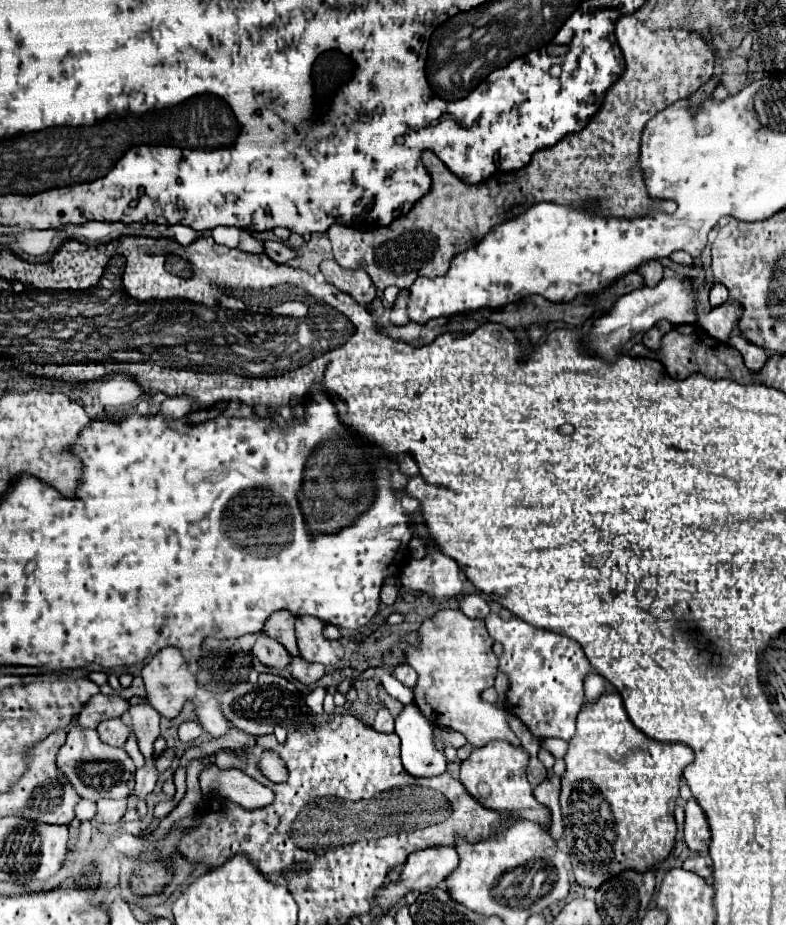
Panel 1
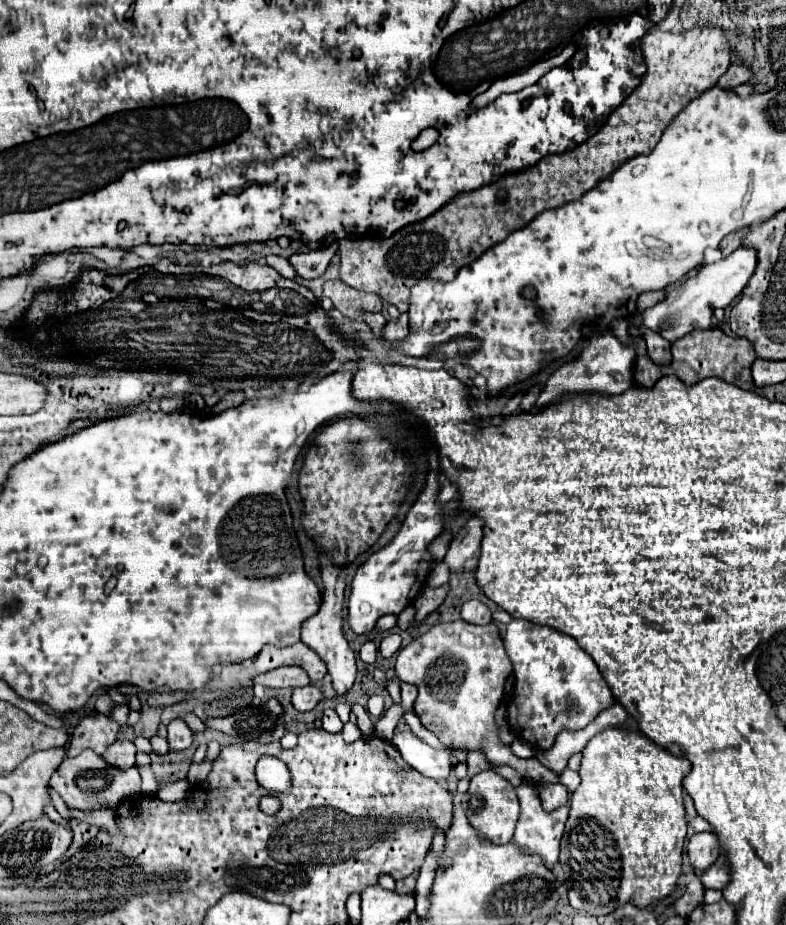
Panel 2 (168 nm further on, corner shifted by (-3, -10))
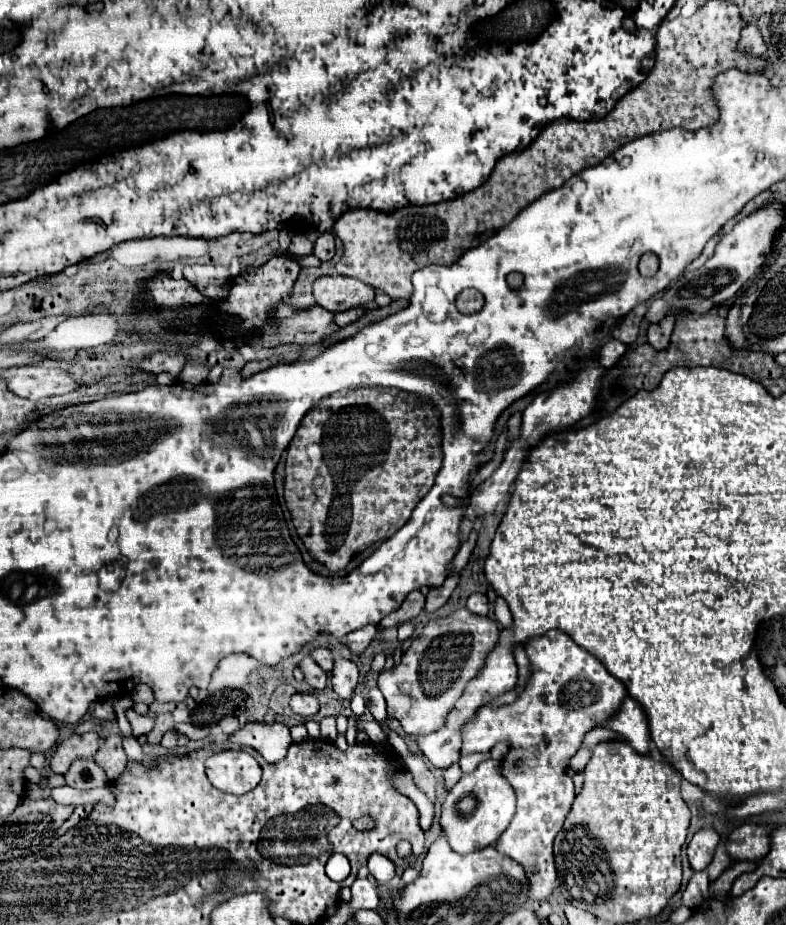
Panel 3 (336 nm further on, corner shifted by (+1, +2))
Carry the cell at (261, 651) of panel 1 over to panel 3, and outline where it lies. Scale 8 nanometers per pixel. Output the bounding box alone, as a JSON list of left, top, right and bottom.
[299,657,327,689]

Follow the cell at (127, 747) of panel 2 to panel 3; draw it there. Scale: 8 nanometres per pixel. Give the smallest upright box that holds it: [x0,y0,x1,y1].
[93,735,127,781]

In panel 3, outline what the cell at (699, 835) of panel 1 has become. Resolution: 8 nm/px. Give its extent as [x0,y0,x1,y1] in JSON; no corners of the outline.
[687,829,719,871]

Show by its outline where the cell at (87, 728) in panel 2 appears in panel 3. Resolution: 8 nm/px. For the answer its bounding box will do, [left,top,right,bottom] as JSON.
[49,731,101,775]

